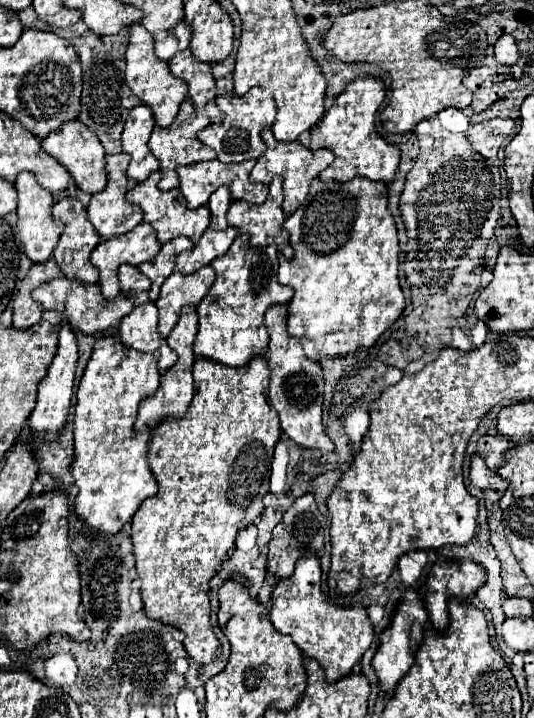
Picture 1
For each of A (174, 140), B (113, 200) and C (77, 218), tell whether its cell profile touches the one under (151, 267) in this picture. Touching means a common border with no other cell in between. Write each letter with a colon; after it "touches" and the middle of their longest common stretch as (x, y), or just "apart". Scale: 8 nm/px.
A: apart
B: apart
C: apart

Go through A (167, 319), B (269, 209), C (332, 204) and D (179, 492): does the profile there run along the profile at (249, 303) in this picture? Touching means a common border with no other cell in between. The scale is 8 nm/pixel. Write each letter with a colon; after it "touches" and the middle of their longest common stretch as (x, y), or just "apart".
A: touches (210, 287)
B: touches (249, 242)
C: touches (282, 283)
D: touches (226, 365)

